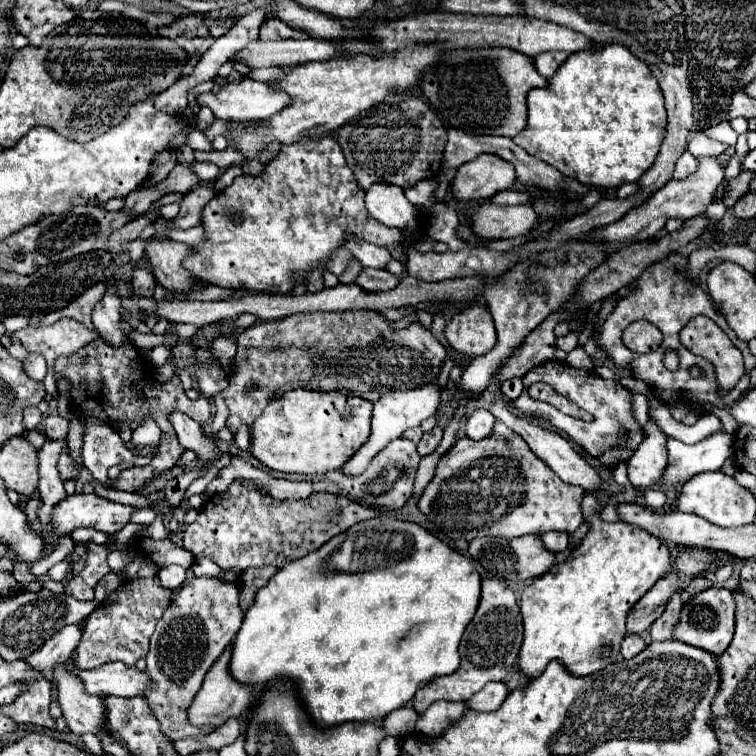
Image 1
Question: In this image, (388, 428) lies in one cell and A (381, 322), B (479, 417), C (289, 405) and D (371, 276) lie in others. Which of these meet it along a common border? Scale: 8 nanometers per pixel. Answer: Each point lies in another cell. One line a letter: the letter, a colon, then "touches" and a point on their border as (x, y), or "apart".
A: touches (408, 389)
B: apart
C: touches (364, 442)
D: apart

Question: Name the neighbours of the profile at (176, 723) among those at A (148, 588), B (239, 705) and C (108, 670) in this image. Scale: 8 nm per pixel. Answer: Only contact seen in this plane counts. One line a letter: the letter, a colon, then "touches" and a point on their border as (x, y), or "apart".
A: touches (156, 624)
B: touches (197, 692)
C: touches (150, 681)

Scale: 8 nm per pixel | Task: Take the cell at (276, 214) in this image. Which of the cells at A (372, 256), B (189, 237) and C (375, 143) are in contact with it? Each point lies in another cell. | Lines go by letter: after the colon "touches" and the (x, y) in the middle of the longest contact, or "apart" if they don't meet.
A: touches (363, 240)
B: touches (205, 237)
C: touches (348, 164)

